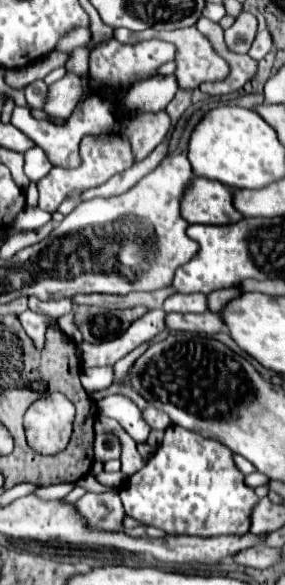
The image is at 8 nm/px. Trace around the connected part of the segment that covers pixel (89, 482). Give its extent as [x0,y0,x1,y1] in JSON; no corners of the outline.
[79,475,119,493]

